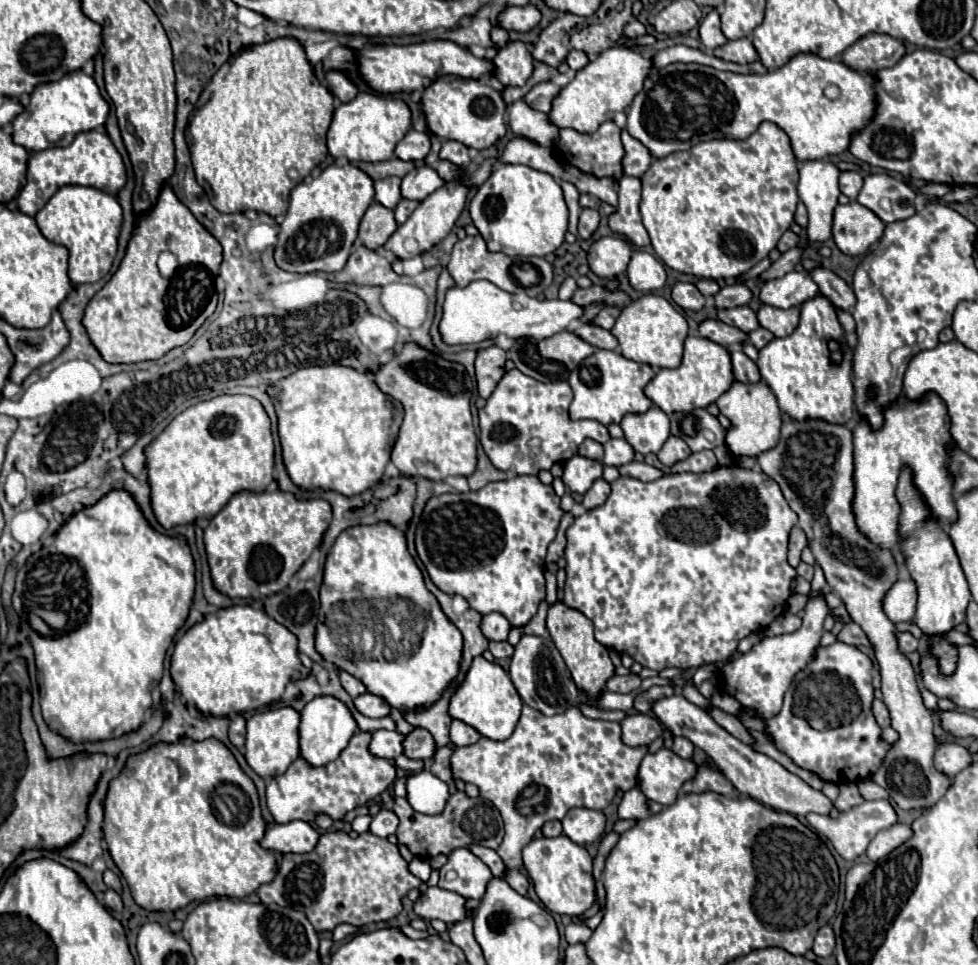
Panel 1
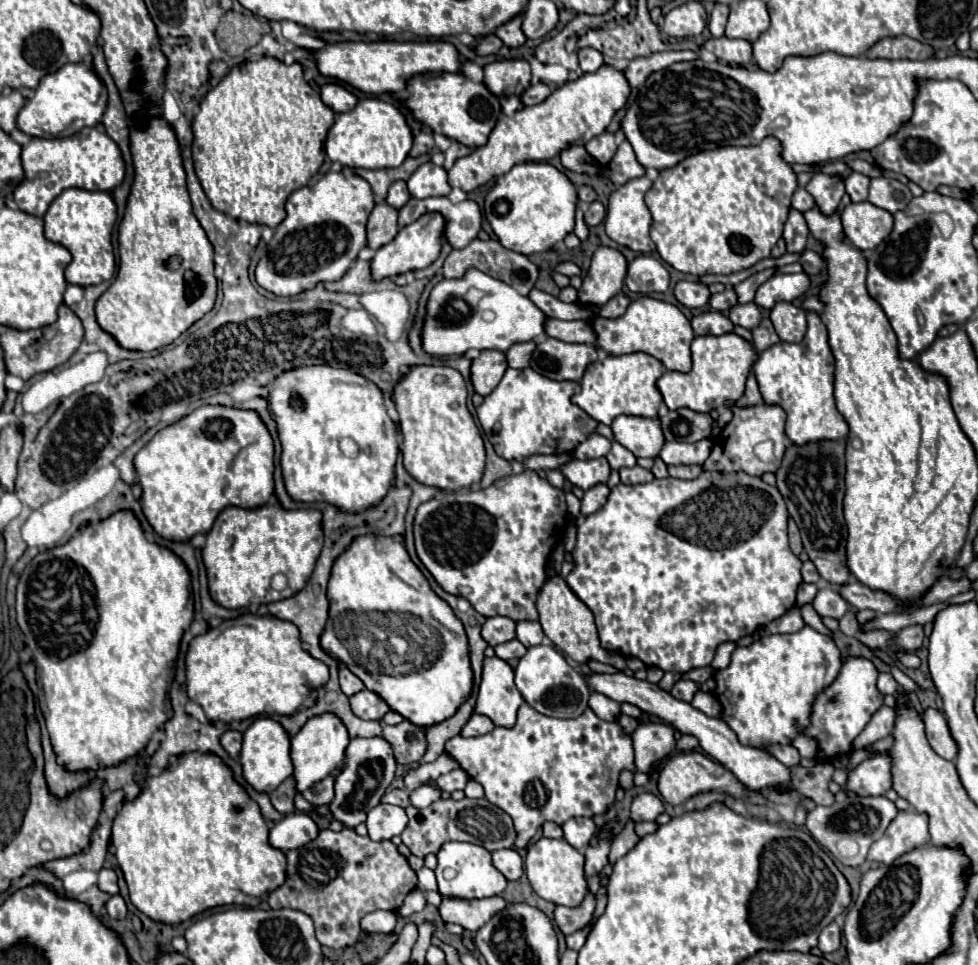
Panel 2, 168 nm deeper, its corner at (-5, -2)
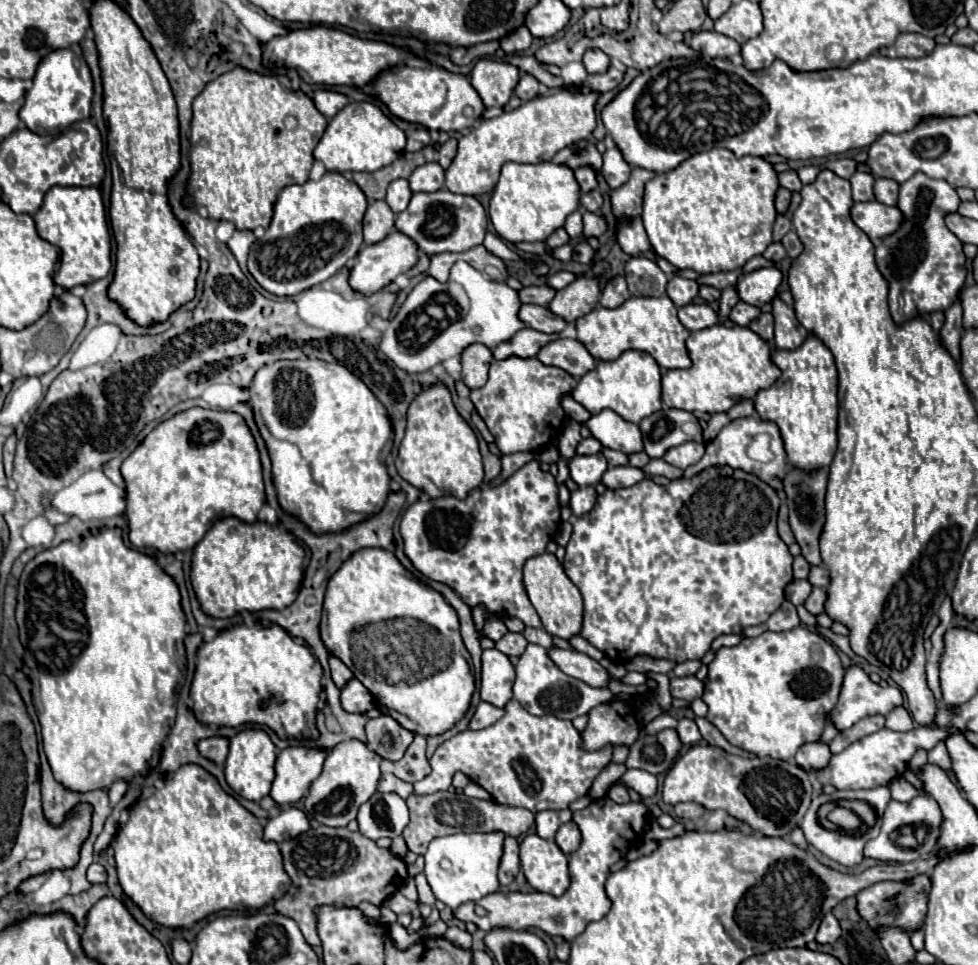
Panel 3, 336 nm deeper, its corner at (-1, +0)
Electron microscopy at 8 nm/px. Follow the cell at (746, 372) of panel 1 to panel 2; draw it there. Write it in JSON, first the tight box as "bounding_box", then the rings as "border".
{"bounding_box":[736,374,764,408],"border":[[[750,374],[750,378],[748,378],[748,382],[746,382],[746,392],[744,392],[744,396],[736,402],[736,406],[738,406],[738,408],[746,408],[746,406],[758,406],[758,404],[762,404],[762,402],[764,402],[764,400],[762,400],[762,396],[760,396],[758,382],[756,382],[754,374]]]}

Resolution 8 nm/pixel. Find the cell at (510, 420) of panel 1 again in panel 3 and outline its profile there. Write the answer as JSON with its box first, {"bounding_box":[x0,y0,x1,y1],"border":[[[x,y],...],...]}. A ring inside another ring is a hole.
{"bounding_box":[470,358,576,454],"border":[[[508,358],[492,362],[488,382],[482,388],[472,390],[470,400],[480,418],[486,422],[502,454],[536,452],[560,436],[566,418],[560,404],[574,388],[576,378],[560,368],[544,366],[536,358]],[[500,392],[502,396],[498,396]]]}

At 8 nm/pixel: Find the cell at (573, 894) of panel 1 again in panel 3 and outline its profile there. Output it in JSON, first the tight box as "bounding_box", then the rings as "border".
{"bounding_box":[520,834,570,896],"border":[[[526,834],[520,844],[520,864],[528,884],[536,892],[562,896],[570,886],[568,856],[554,840]]]}

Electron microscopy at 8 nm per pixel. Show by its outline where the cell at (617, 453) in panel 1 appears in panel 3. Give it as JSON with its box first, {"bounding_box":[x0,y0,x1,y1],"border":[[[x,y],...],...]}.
{"bounding_box":[602,448,628,466],"border":[[[604,448],[602,450],[604,458],[608,460],[608,466],[626,466],[628,464],[628,456],[624,452],[618,452],[618,450],[610,450],[610,448]]]}

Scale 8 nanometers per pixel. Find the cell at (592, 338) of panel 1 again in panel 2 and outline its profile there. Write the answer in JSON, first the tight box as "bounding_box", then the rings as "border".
{"bounding_box":[544,318,596,344],"border":[[[546,318],[544,332],[550,338],[558,338],[564,342],[582,342],[582,344],[594,344],[596,334],[592,326],[584,320],[558,320],[558,318]]]}

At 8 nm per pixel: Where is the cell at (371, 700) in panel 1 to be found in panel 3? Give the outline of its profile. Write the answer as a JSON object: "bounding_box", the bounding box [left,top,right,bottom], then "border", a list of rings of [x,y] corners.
{"bounding_box":[340,678,376,714],"border":[[[352,678],[352,682],[348,682],[348,686],[344,686],[340,700],[342,700],[342,708],[352,714],[366,714],[368,710],[376,708],[372,694],[368,694],[368,688],[360,686],[360,682],[356,682],[356,678]]]}

